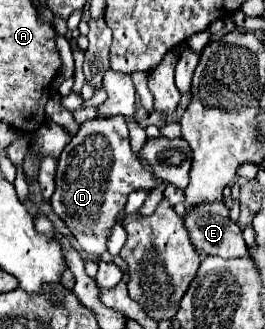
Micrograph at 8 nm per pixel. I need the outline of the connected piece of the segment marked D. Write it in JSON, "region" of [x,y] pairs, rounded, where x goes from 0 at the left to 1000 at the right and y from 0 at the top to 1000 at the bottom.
{"region":[[[464,353],[343,359],[306,377],[291,413],[245,444],[215,486],[208,584],[192,596],[200,644],[253,681],[298,748],[381,778],[404,748],[404,717],[442,669],[442,650],[472,632],[479,596],[525,571],[577,571],[585,547],[532,511],[525,480],[487,444],[487,383]]]}

